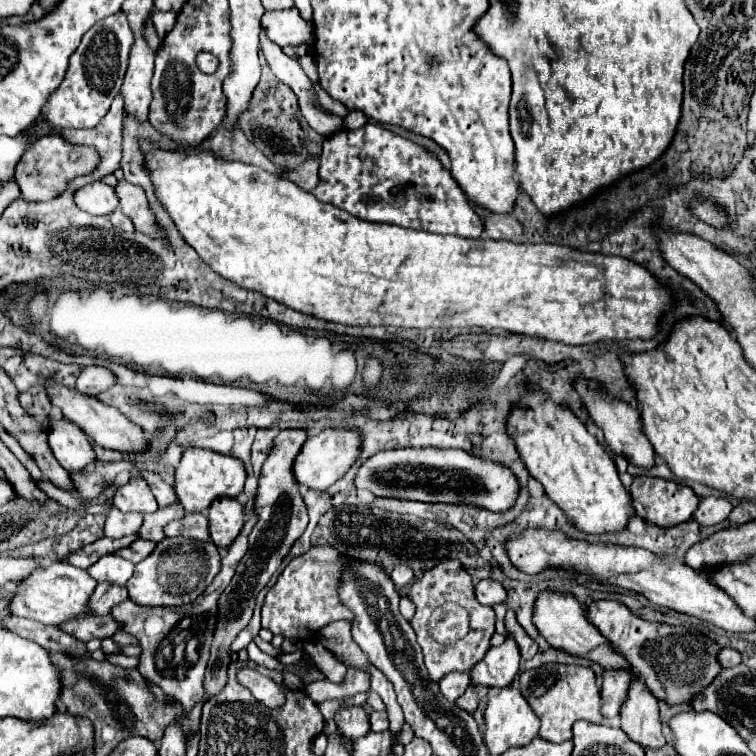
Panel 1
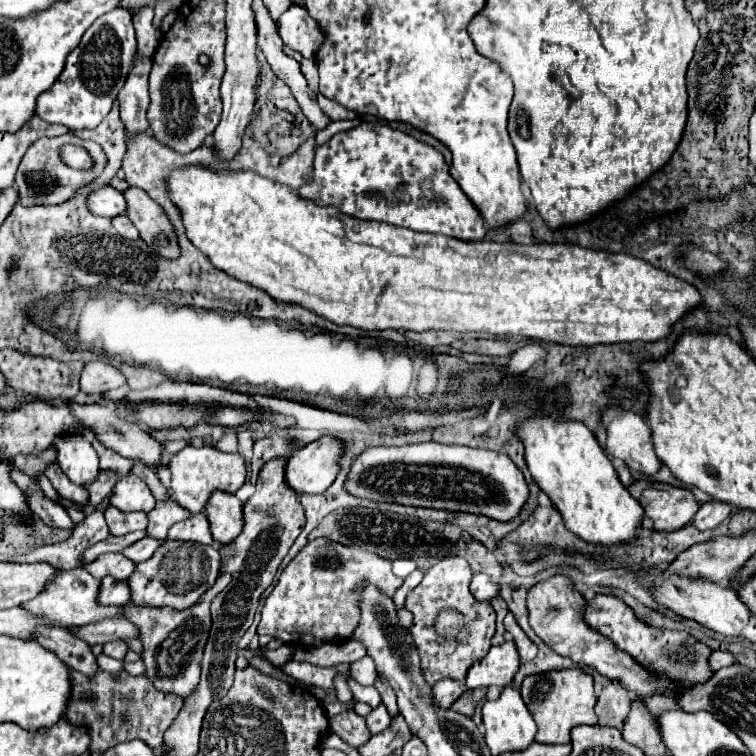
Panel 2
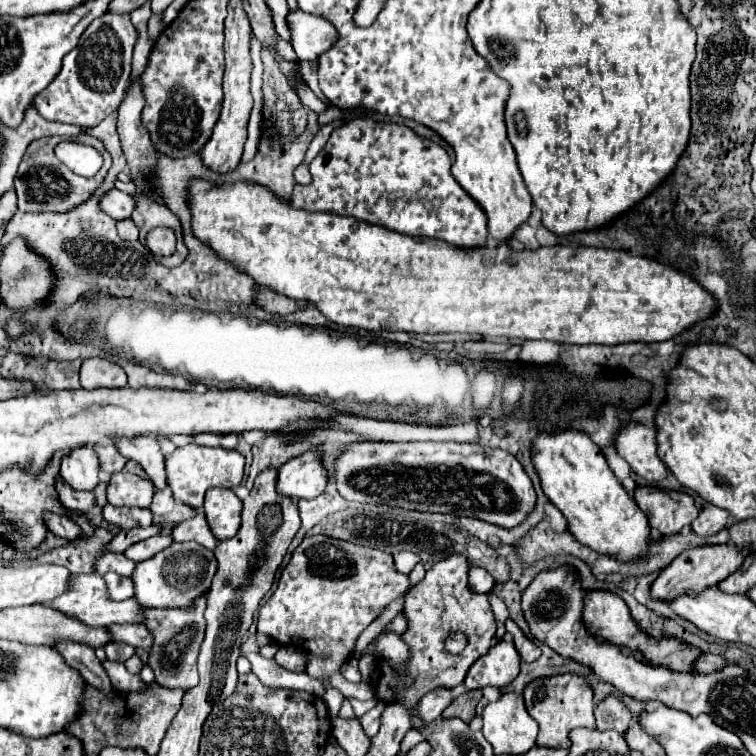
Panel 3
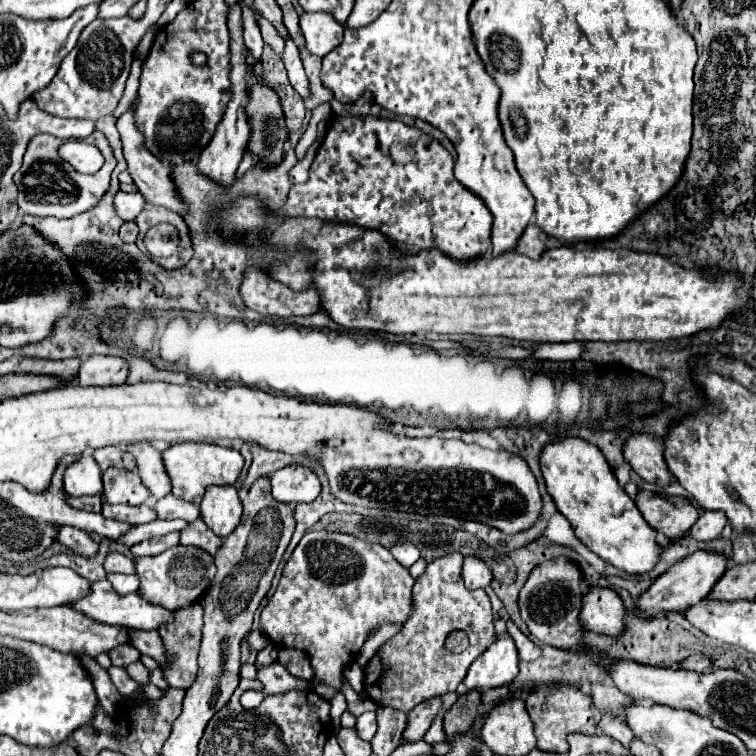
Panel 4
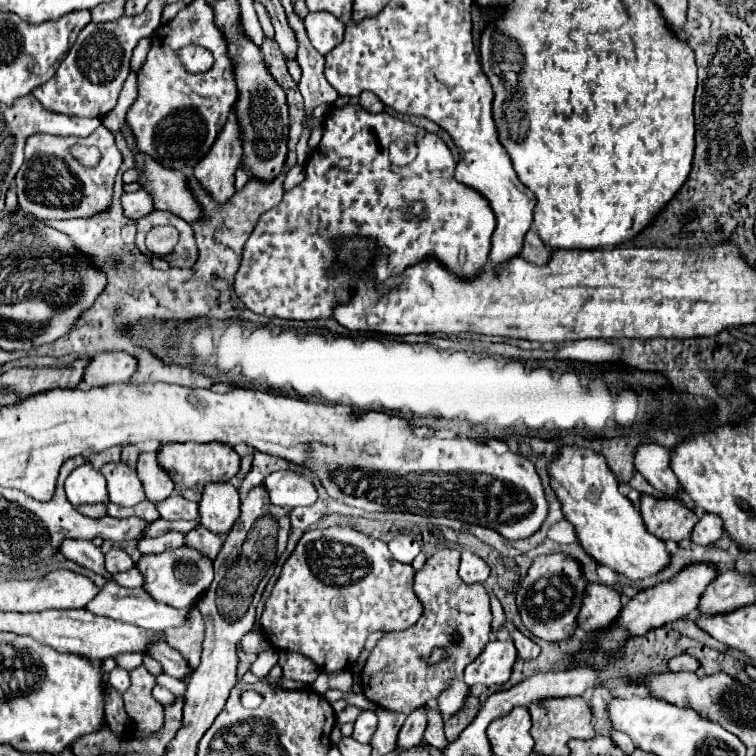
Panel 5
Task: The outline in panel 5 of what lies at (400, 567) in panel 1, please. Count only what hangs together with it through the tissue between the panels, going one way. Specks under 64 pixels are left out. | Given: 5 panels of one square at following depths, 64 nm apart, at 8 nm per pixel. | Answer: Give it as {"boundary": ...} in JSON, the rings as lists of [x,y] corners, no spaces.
{"boundary":[[[396,536],[388,542],[390,554],[394,556],[394,560],[402,562],[402,564],[412,564],[412,560],[416,558],[416,554],[420,552],[420,544],[416,540],[412,540],[410,536]]]}

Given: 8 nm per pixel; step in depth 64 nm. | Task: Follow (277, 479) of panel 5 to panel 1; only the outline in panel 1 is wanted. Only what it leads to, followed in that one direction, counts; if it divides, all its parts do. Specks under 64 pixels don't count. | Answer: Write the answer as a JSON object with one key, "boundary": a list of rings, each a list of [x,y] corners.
{"boundary":[[[340,428],[322,430],[318,436],[312,436],[304,442],[304,446],[302,446],[302,450],[296,456],[294,466],[292,466],[294,478],[300,486],[306,486],[308,490],[320,490],[320,492],[328,490],[340,476],[346,474],[346,470],[356,460],[358,452],[360,452],[358,432],[340,430]]]}

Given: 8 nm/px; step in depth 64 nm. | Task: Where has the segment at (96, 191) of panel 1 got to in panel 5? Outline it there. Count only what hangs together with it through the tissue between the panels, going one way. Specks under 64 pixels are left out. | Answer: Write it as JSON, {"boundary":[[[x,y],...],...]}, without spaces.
{"boundary":[[[140,188],[138,192],[132,192],[132,194],[124,194],[122,206],[124,206],[124,214],[132,220],[138,220],[138,218],[154,212],[152,194],[146,188]]]}

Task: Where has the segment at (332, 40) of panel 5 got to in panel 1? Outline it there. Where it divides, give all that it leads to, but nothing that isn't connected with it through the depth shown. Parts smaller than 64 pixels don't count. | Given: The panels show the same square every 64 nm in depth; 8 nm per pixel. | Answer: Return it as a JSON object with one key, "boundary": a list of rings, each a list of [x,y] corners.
{"boundary":[[[298,8],[266,12],[262,28],[268,28],[268,38],[272,38],[272,42],[282,48],[300,44],[306,44],[306,48],[310,48],[314,42],[314,26],[300,16]]]}

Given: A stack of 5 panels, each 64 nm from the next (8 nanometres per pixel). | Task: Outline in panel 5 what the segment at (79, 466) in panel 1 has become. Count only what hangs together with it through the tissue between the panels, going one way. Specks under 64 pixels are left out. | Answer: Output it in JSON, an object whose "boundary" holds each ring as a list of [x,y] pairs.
{"boundary":[[[92,464],[76,468],[66,480],[66,496],[74,508],[82,504],[106,504],[108,490],[104,476],[94,470]]]}

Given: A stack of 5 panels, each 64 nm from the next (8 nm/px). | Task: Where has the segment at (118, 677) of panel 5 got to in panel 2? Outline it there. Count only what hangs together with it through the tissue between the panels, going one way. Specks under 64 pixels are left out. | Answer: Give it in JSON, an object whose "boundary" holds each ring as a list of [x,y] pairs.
{"boundary":[[[100,654],[96,660],[98,660],[98,666],[100,666],[100,670],[104,670],[104,672],[110,672],[110,674],[114,674],[114,676],[118,676],[118,674],[124,670],[124,662],[112,660],[112,658],[108,658],[106,654]]]}

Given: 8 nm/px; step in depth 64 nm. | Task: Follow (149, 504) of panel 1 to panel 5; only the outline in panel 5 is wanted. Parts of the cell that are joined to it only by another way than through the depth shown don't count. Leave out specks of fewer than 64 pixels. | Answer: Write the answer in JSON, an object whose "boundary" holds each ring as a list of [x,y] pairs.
{"boundary":[[[108,462],[100,468],[100,472],[106,478],[110,502],[120,506],[136,506],[138,502],[144,500],[142,482],[136,470],[132,470],[128,464]]]}

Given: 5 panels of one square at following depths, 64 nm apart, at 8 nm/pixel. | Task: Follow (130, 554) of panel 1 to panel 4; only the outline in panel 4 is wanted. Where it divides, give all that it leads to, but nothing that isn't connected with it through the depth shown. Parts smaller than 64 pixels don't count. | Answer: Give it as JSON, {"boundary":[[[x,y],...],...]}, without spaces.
{"boundary":[[[170,532],[166,536],[160,536],[160,538],[150,538],[150,540],[144,540],[140,544],[134,544],[132,546],[132,554],[136,558],[140,556],[156,556],[172,546],[178,546],[180,544],[180,534],[178,532]]]}

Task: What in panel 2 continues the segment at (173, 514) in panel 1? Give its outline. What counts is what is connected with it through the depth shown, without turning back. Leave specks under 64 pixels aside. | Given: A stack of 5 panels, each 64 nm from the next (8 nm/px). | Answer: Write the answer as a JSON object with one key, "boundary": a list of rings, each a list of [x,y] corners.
{"boundary":[[[168,496],[166,500],[158,500],[154,510],[148,512],[148,534],[154,536],[154,538],[160,538],[164,540],[168,530],[176,524],[176,522],[182,522],[184,518],[188,518],[190,512],[184,510],[176,500],[172,500],[172,496]]]}

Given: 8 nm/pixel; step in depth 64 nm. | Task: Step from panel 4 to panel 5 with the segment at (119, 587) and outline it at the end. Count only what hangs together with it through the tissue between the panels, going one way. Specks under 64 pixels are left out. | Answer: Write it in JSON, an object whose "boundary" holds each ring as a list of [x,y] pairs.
{"boundary":[[[132,566],[132,568],[126,570],[126,572],[114,574],[114,580],[116,580],[116,584],[126,586],[126,588],[138,588],[138,586],[144,584],[144,576],[142,576],[142,572],[140,572],[136,566]]]}

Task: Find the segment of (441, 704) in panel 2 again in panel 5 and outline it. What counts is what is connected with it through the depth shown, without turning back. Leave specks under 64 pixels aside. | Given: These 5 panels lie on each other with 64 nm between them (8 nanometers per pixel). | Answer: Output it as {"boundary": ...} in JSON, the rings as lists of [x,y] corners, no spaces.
{"boundary":[[[416,708],[412,714],[408,714],[402,730],[400,730],[400,740],[396,744],[396,748],[412,748],[418,742],[422,742],[422,734],[426,730],[426,716],[422,712],[422,708]]]}

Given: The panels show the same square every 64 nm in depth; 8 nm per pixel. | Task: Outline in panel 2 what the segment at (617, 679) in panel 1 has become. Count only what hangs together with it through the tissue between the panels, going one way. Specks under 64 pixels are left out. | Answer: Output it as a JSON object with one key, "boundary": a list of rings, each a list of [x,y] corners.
{"boundary":[[[612,682],[602,690],[598,696],[596,704],[596,716],[600,726],[610,726],[610,728],[622,728],[624,720],[630,714],[630,694],[624,692],[618,682]]]}

